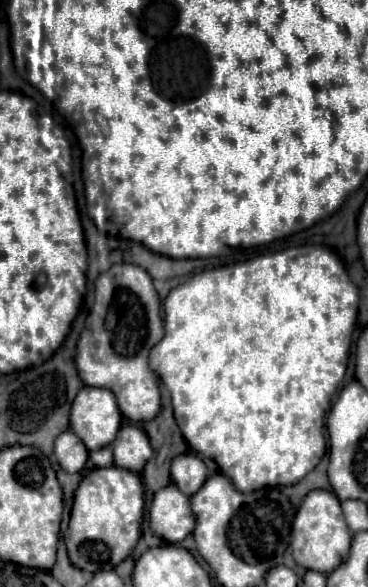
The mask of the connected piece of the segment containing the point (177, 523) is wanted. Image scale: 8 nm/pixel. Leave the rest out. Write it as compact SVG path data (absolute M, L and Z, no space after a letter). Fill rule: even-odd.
M174 483L156 491L150 507L150 529L168 543L180 543L194 529L190 499Z

